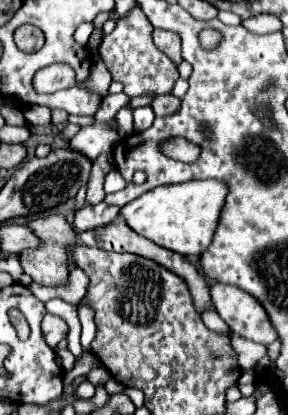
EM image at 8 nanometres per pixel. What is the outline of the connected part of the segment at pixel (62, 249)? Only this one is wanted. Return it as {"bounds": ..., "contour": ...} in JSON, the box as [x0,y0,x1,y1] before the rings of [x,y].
{"bounds":[20,214,78,286],"contour":[[[60,214],[54,216],[46,216],[46,218],[38,218],[34,222],[28,224],[42,240],[40,248],[36,248],[34,252],[24,252],[20,256],[24,272],[28,276],[32,276],[34,282],[44,284],[44,286],[64,286],[68,282],[68,266],[70,266],[70,248],[76,244],[78,234],[74,230],[74,226]]]}

